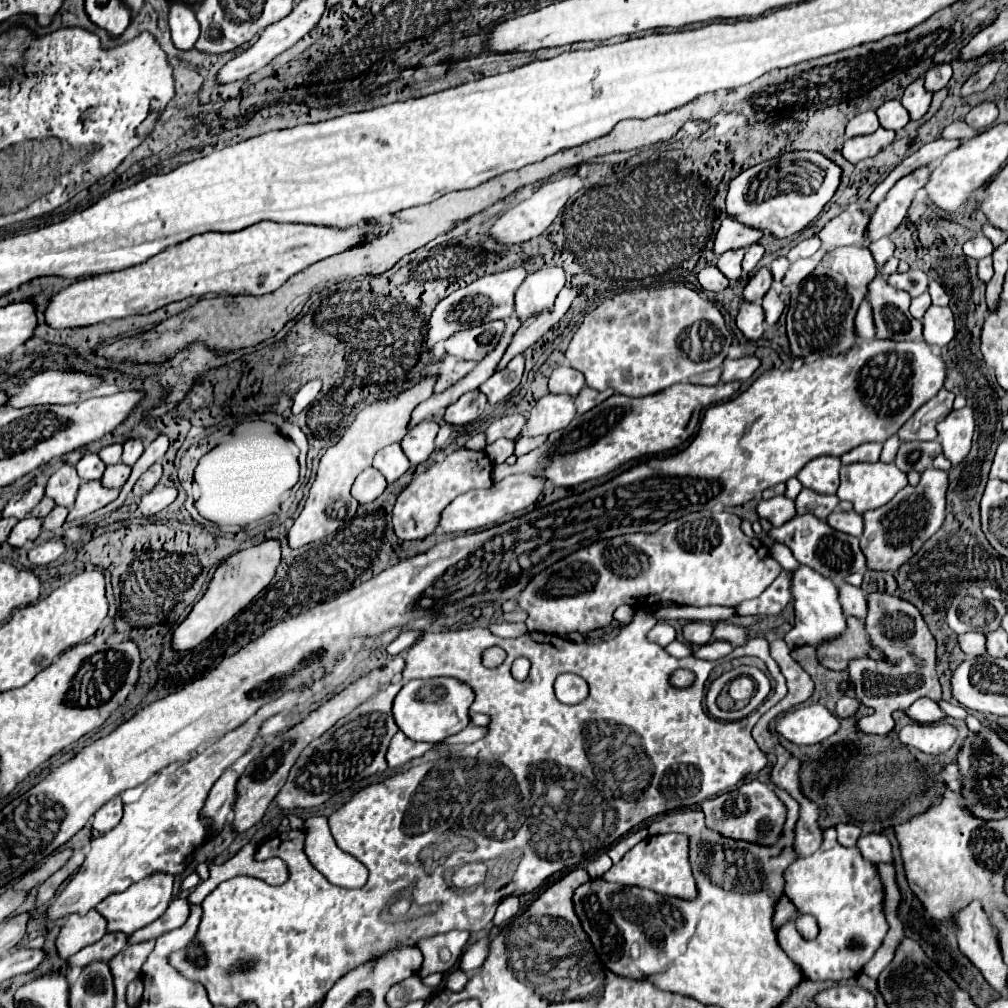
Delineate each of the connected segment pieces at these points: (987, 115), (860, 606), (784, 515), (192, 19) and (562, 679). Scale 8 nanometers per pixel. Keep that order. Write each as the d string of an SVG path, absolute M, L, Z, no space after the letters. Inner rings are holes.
M986 101L986 103L976 105L976 107L966 115L966 123L968 123L972 129L976 129L976 131L984 131L984 129L988 129L988 127L996 121L996 117L998 117L996 105L990 103L990 101Z
M842 581L838 585L838 599L842 603L844 615L854 615L858 619L866 617L866 595L862 589Z
M784 495L780 497L772 497L768 501L760 501L756 507L758 515L768 519L768 523L772 523L772 527L780 527L782 523L790 521L796 513L794 513L794 503L790 499L786 499Z
M170 3L170 31L172 31L172 41L178 49L192 49L198 35L200 35L200 25L190 7L186 3Z
M564 673L555 680L554 691L558 701L574 705L574 703L580 703L582 699L586 699L588 685L582 677L572 675L572 673Z

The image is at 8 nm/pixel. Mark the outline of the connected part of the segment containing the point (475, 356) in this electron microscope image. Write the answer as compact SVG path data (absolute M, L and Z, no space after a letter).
M502 321L460 331L454 333L450 339L446 339L446 351L460 359L482 361L486 353L496 347L500 333L502 333Z

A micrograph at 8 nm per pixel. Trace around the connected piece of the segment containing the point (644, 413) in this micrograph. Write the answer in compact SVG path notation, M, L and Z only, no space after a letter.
M740 381L718 383L714 387L676 383L660 393L636 399L628 397L626 401L624 395L612 395L586 415L578 415L566 429L554 431L542 447L518 457L514 465L494 465L492 479L502 481L514 473L532 473L544 475L556 485L572 489L580 483L604 477L630 461L648 459L680 447L684 441L694 437L702 411L718 401L732 399L738 389Z

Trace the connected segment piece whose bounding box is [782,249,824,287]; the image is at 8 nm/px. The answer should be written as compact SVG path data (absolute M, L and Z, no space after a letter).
M820 249L816 255L808 257L808 259L800 259L800 261L796 261L796 263L792 263L790 269L788 269L788 273L786 273L784 279L782 279L782 285L784 285L784 287L790 287L790 285L800 283L800 281L820 263L822 257L824 257L824 249Z

